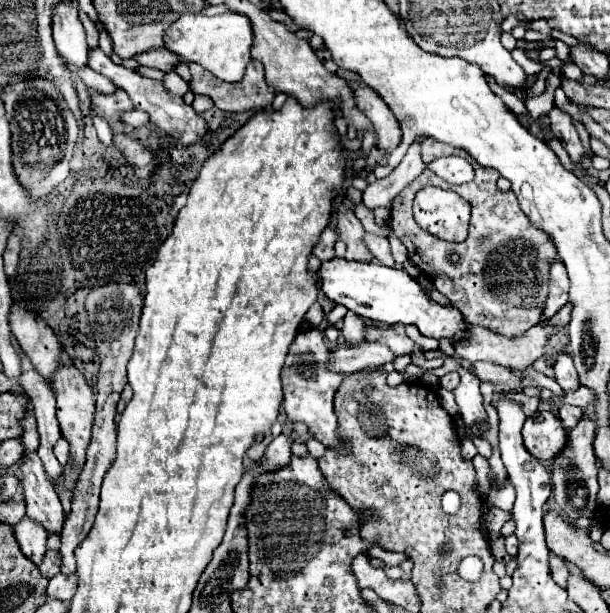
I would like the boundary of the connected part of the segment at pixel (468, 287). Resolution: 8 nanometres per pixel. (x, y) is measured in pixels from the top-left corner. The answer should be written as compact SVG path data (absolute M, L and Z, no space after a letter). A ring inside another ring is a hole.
M428 138L422 142L422 160L426 164L442 156L462 156L472 164L476 172L472 182L462 184L462 186L452 186L452 190L460 194L472 206L468 238L460 244L444 242L444 240L438 240L436 236L430 236L426 230L422 230L416 224L412 208L416 192L422 188L422 176L426 176L426 184L442 186L442 188L448 186L444 184L442 178L438 178L428 168L394 198L390 228L406 246L408 258L426 276L432 278L432 284L436 284L438 292L442 292L454 306L458 306L458 310L466 316L466 320L470 320L470 324L484 326L508 338L522 336L528 328L536 326L542 320L544 302L548 298L550 266L554 260L558 260L556 246L546 232L530 224L526 214L520 210L514 192L512 190L502 192L496 186L496 180L500 178L498 170L480 166L462 148L438 142L434 138ZM504 244L506 244L506 250L498 250ZM450 252L460 254L462 258L460 264L454 266L446 260Z

